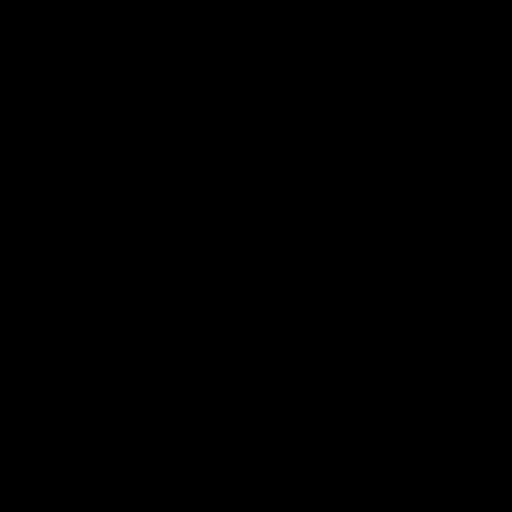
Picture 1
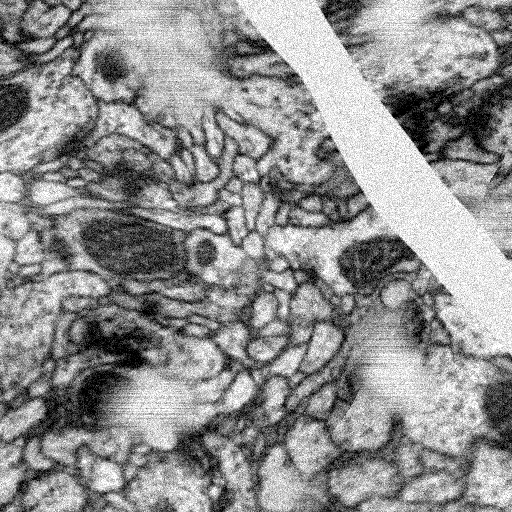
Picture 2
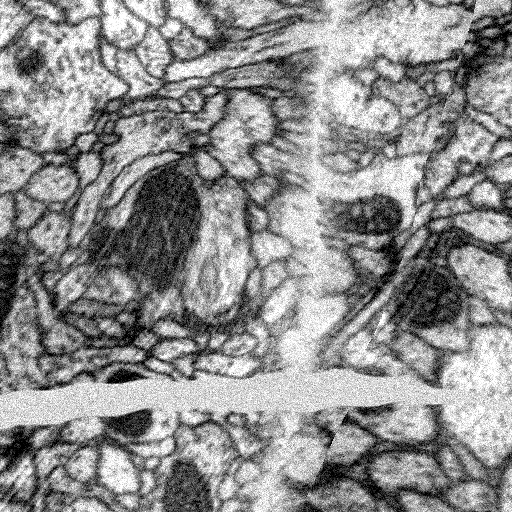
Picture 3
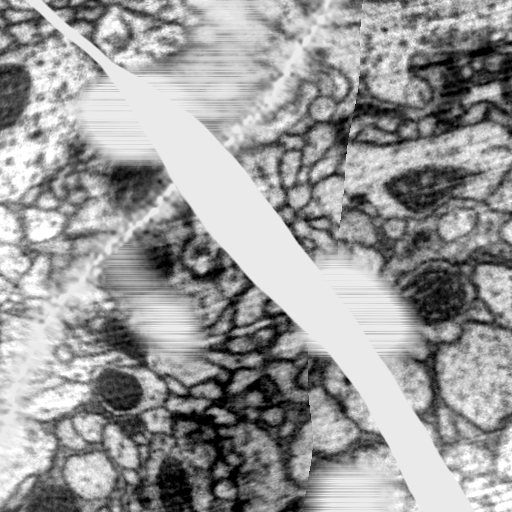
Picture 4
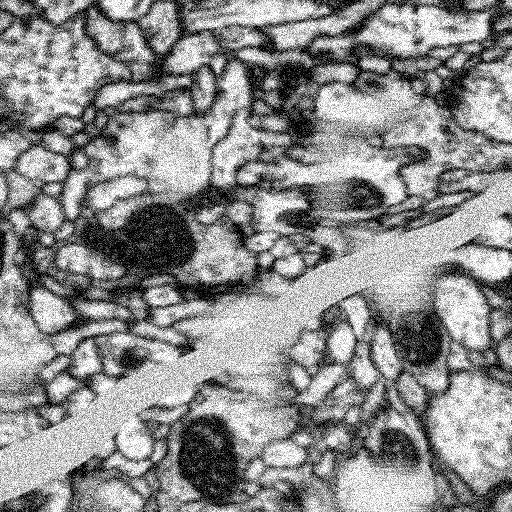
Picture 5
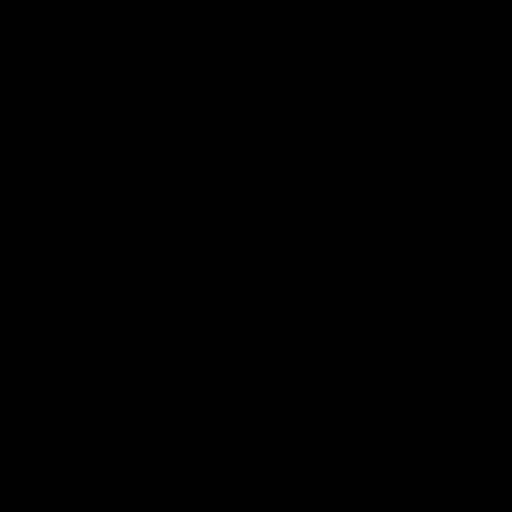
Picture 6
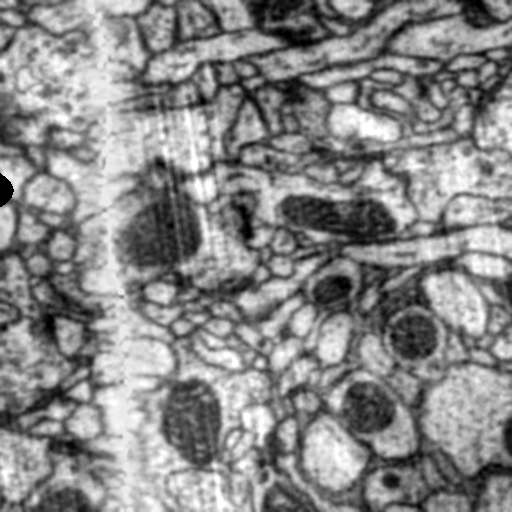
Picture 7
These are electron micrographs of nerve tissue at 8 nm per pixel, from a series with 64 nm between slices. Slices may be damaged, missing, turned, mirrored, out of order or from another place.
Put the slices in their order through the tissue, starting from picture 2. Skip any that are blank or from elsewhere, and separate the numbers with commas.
2, 4, 3, 5, 7

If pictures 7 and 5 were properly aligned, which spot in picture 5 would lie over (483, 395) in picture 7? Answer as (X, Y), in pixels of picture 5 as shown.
(491, 413)

